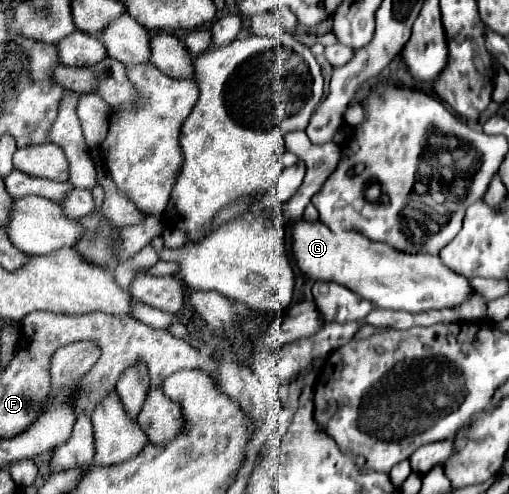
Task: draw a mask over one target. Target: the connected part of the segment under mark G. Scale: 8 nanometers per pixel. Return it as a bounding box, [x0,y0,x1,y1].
[293,220,477,312]

